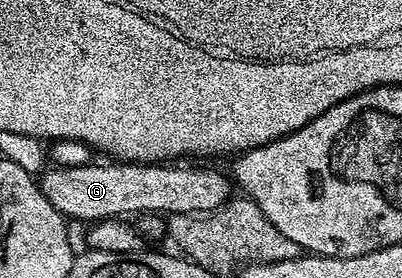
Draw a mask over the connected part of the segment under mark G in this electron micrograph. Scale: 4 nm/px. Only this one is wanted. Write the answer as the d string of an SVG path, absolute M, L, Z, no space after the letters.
M92 161L76 167L48 166L48 171L38 176L41 193L49 205L57 209L68 220L118 219L141 215L203 215L206 211L216 211L222 203L233 195L233 183L226 174L210 171L207 167L179 167L183 165L164 165L162 163L129 163L126 161Z

